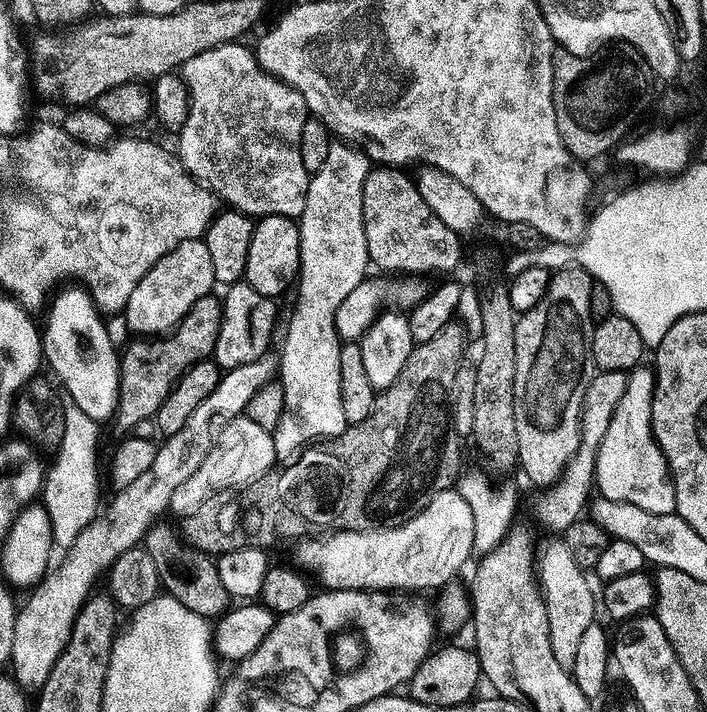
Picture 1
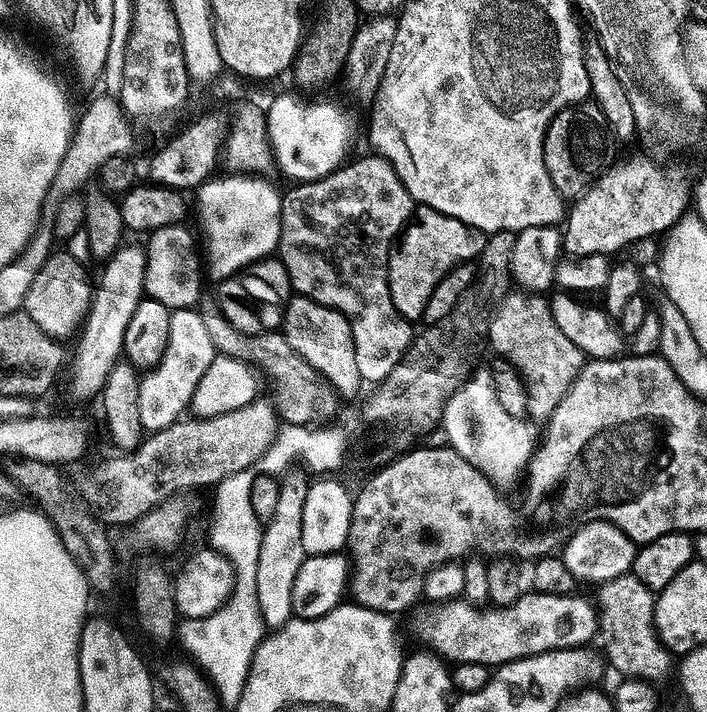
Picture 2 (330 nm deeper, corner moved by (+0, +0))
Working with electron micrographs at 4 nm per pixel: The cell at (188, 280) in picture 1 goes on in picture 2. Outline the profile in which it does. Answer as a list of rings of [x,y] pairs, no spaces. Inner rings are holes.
[[[172,224],[147,237],[146,282],[144,290],[149,300],[162,302],[162,306],[177,309],[195,309],[200,300],[200,256],[196,253],[196,240],[192,232],[180,224]]]

